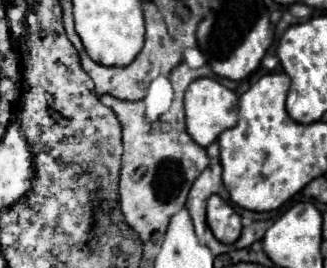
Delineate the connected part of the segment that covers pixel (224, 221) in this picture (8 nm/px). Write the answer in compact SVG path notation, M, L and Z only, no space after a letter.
M211 196L207 202L207 224L213 236L223 244L233 244L241 234L239 214L219 196Z

